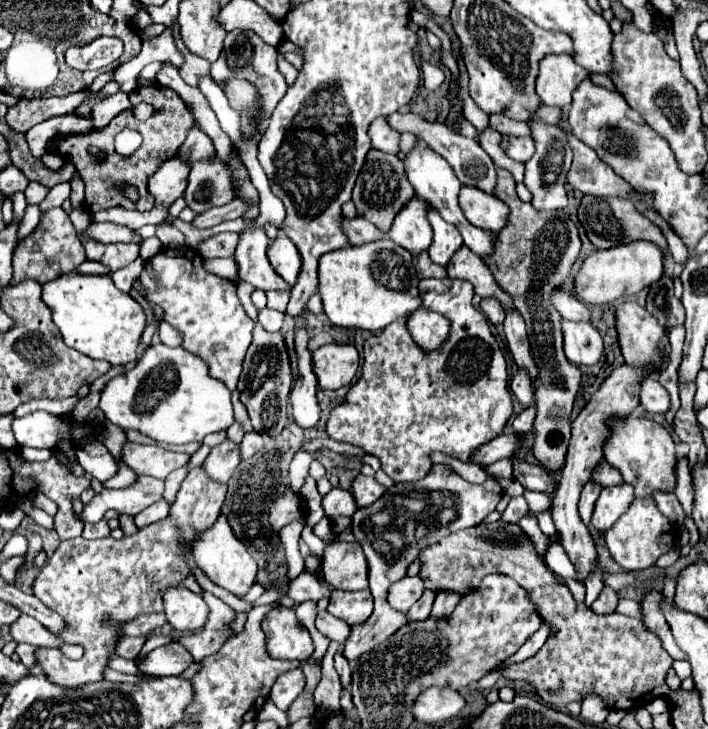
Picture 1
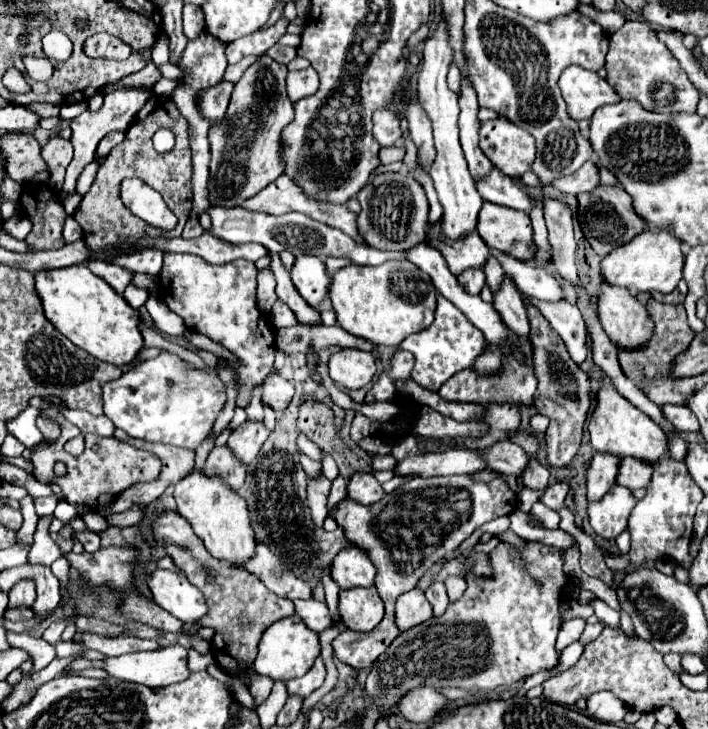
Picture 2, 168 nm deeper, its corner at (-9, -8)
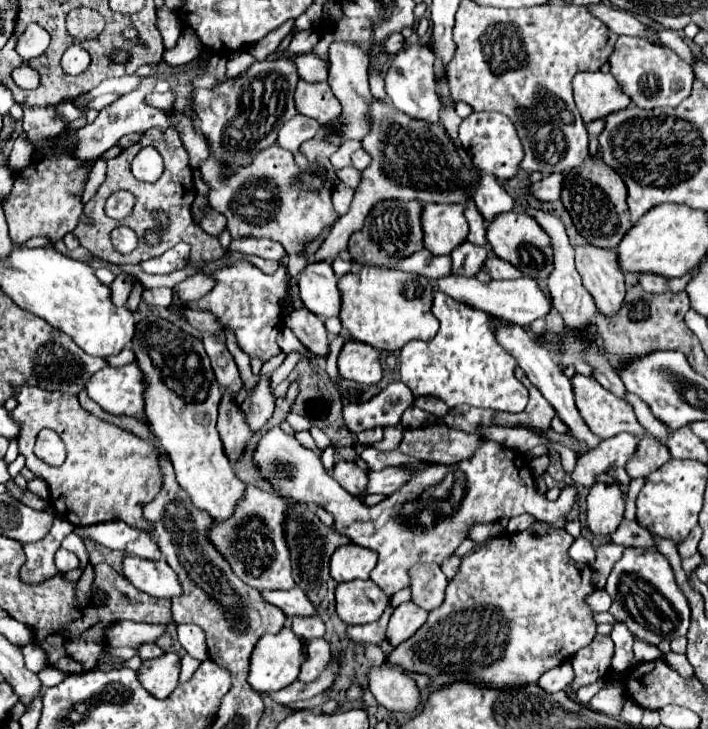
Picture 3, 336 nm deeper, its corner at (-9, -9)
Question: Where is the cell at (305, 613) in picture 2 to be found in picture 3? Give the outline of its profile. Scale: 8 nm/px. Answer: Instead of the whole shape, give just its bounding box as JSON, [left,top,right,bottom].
[261,587,315,617]

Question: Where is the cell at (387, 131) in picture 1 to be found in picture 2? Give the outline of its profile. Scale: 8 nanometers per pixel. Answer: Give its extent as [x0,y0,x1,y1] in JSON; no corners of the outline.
[373,108,401,146]

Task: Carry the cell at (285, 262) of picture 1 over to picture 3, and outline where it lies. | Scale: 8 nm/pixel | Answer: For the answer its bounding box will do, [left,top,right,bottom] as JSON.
[297,261,341,317]

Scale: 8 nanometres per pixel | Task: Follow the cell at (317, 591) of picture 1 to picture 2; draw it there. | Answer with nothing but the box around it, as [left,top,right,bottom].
[243,538,313,600]

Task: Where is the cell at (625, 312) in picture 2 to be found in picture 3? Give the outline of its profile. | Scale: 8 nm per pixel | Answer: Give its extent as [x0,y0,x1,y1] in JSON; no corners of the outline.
[575,245,627,317]

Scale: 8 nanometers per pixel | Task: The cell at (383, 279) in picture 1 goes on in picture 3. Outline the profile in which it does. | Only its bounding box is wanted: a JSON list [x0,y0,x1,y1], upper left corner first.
[339,265,439,351]

